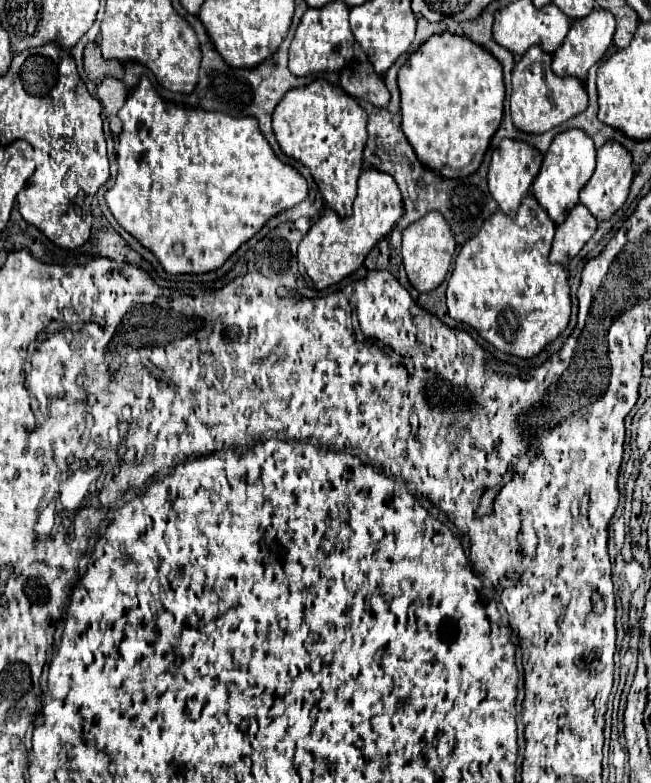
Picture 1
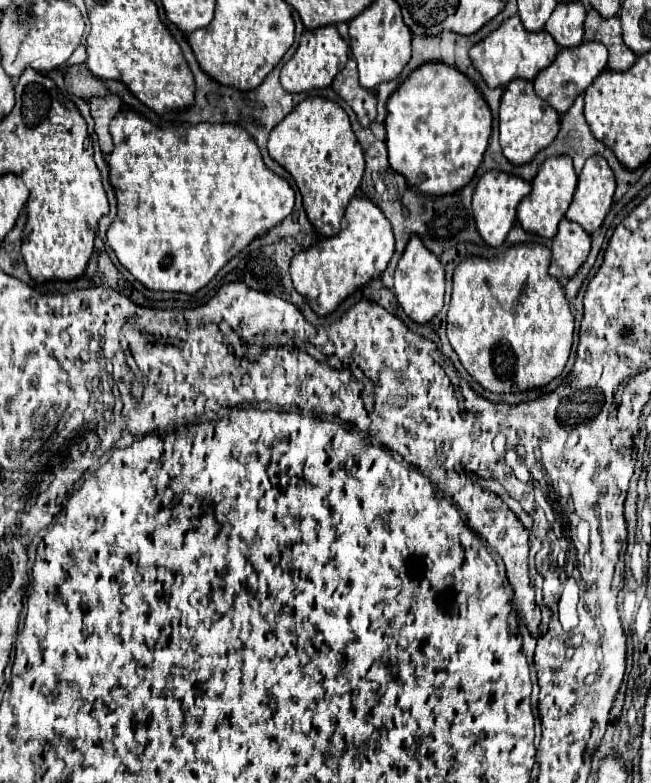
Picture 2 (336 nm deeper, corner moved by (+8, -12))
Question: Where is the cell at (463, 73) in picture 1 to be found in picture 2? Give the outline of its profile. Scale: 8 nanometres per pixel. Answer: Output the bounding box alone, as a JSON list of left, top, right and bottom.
[387,62,491,196]

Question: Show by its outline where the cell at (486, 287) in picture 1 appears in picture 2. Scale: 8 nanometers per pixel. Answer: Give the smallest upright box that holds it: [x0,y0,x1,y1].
[447,244,573,392]

